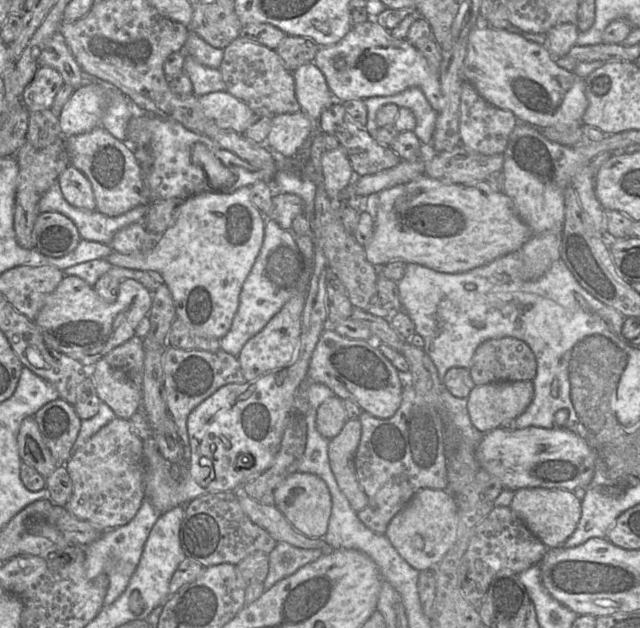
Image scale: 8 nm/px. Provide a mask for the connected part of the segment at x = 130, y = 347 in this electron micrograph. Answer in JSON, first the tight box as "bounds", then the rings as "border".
{"bounds":[103,335,145,388],"border":[[[134,335],[125,343],[112,349],[103,358],[111,366],[124,371],[141,388],[145,360],[143,338]]]}

